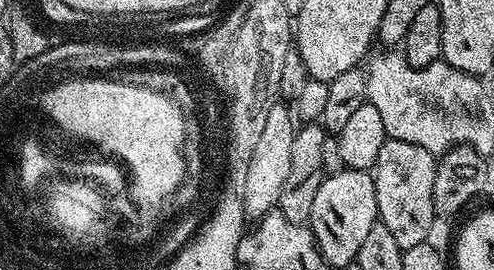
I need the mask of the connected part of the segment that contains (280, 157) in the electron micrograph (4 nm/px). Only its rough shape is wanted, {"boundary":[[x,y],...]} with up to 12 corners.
{"boundary":[[271,105],[242,171],[244,214],[259,221],[279,204],[297,120]]}

